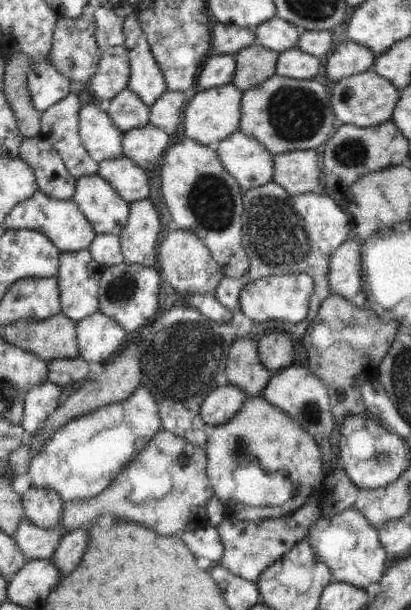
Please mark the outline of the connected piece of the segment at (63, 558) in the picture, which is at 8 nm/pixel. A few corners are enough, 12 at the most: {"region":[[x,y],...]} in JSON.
{"region":[[68,531],[50,561],[64,576],[82,559],[88,531]]}

